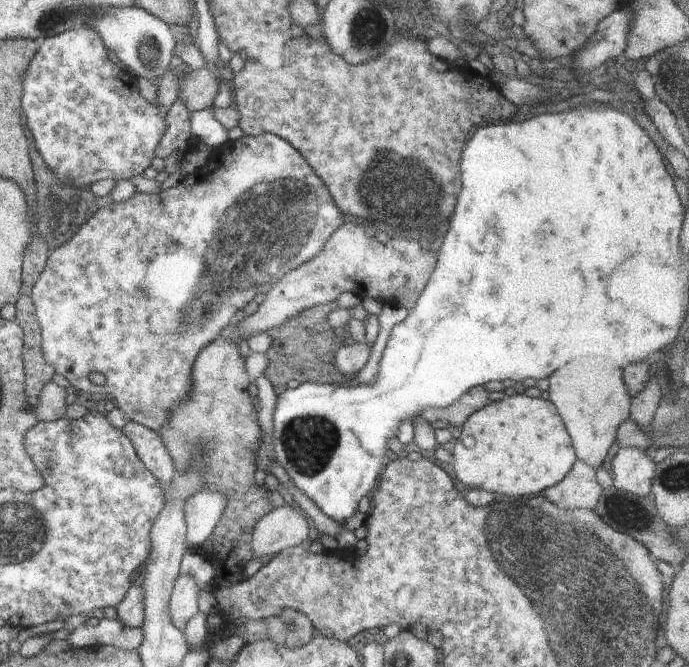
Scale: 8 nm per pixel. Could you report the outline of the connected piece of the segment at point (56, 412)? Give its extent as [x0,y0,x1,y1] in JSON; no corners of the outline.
[32,381,70,422]

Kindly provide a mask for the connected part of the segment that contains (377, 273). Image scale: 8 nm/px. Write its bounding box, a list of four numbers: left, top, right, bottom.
[228,222,438,346]

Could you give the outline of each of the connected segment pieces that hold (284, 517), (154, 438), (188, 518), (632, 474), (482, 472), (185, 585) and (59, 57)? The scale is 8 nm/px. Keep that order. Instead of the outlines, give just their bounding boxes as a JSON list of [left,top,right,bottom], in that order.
[[251,504,310,558],[121,421,177,486],[183,491,226,550],[610,448,656,497],[454,393,577,497],[169,574,198,632],[21,26,166,188]]

